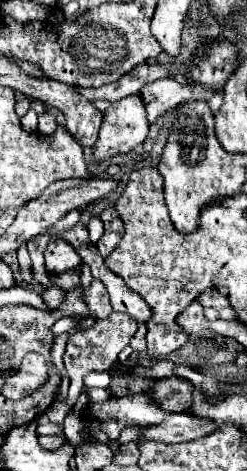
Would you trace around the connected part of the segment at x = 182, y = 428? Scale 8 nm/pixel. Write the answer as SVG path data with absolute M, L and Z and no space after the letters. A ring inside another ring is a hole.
M181 411L171 417L165 417L159 425L151 425L145 429L139 427L125 427L119 435L119 445L125 445L129 441L141 443L141 441L161 441L161 443L185 443L193 441L197 437L203 437L207 433L213 433L213 425L205 421L205 425L197 425L189 413Z

